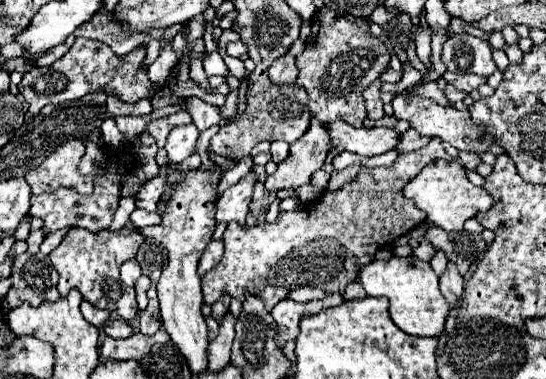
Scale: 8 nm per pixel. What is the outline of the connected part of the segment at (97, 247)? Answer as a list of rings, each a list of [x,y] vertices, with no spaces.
[[[127,221],[125,227],[119,231],[105,229],[101,233],[91,233],[91,231],[79,229],[79,227],[69,229],[69,233],[59,243],[59,247],[49,253],[49,259],[59,273],[59,283],[57,283],[59,293],[65,297],[69,293],[69,289],[75,287],[81,291],[83,299],[87,299],[95,307],[109,309],[115,315],[119,315],[121,319],[131,321],[139,313],[139,307],[137,307],[137,299],[135,299],[135,289],[125,287],[121,283],[119,267],[127,259],[137,255],[137,249],[143,241],[145,241],[143,235],[139,235],[139,229],[131,221]]]

